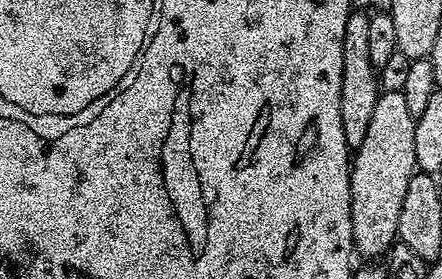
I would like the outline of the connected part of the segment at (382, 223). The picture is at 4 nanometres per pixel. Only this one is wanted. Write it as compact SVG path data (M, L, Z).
M382 91L376 101L376 109L372 109L372 121L368 121L368 133L364 133L364 141L352 155L350 165L350 196L352 197L352 237L354 250L363 260L370 261L373 255L385 256L399 238L397 223L400 221L400 209L408 183L415 175L418 162L416 161L416 133L414 118L408 113L408 105L402 92Z

